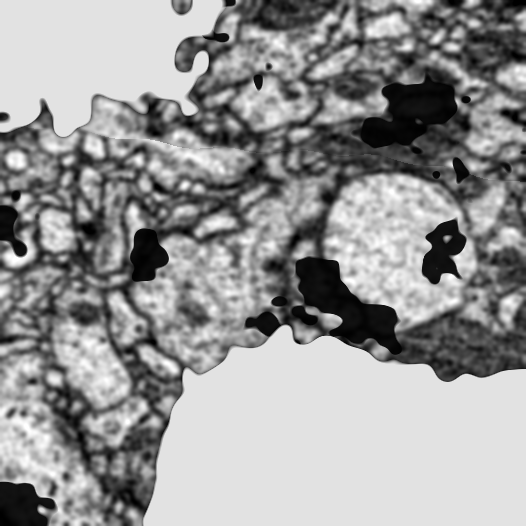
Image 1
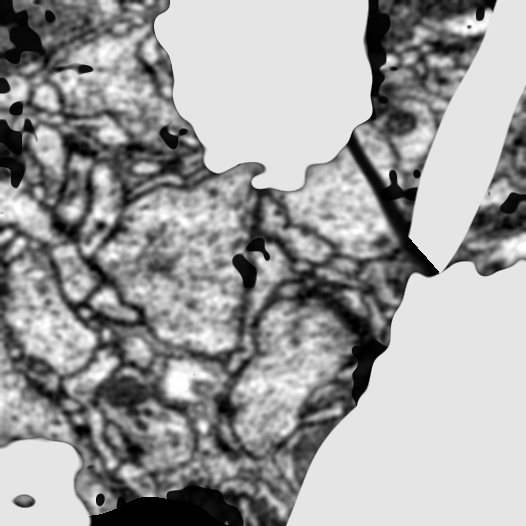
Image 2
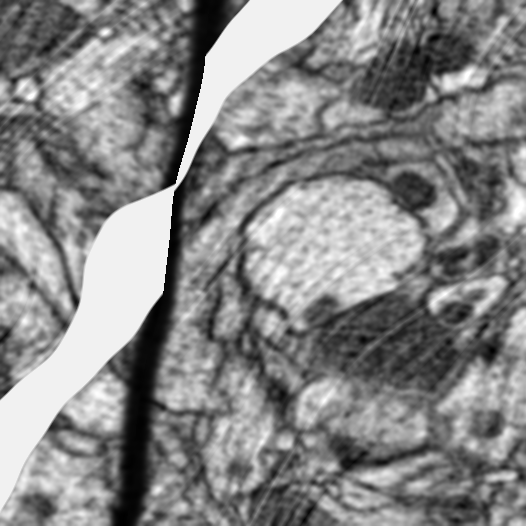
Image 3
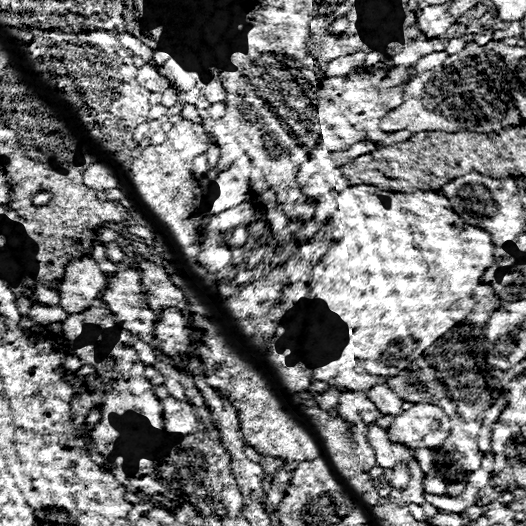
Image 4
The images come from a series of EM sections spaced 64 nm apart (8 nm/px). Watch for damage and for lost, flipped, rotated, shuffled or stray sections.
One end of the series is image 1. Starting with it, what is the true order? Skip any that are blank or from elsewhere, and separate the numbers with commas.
1, 2, 3, 4

